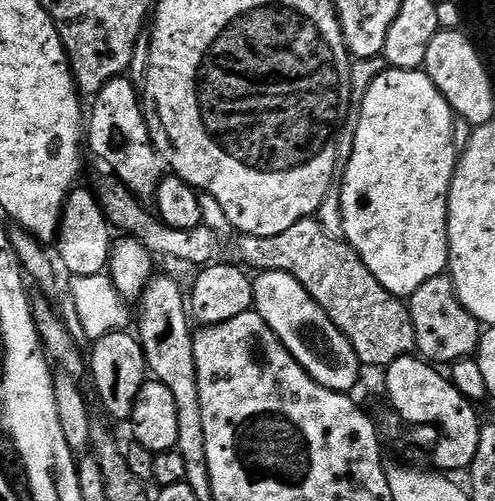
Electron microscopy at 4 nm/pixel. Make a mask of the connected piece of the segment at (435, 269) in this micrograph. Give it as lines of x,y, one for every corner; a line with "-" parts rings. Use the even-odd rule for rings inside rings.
385,68
385,71
370,84
365,90
365,99
361,102
361,111
357,114
357,127
353,130
353,151
349,154
349,163
344,163
343,173
339,178
339,190
341,186
341,226
345,229
345,234
343,233
344,241
348,242
350,246
353,247
355,253
361,257
363,264
367,264
367,268
371,272
371,276
375,276
375,280
379,280
379,284
383,284
383,288
387,292
396,294
398,298
405,300
408,299
415,291
419,288
423,288
423,284
427,284
427,280
431,280
435,276
446,273
449,264
449,189
451,188
451,180
453,179
453,174
457,171
457,159
459,153
457,152
455,146
452,143
452,132
453,124
455,119
455,113
452,107
449,106
447,100
440,94
439,88
429,79
428,75
425,73
424,69
420,70
394,70
392,68

